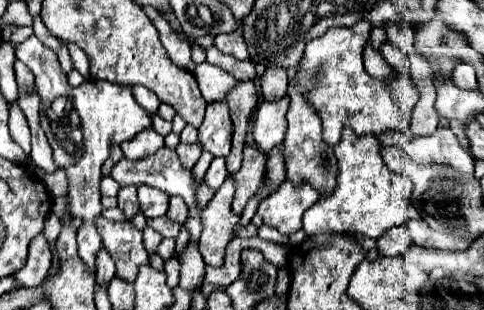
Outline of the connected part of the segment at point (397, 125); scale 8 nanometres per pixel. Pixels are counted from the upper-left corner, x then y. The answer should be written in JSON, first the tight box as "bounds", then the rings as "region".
{"bounds":[298,20,410,146],"region":[[[362,20],[350,28],[330,28],[326,34],[306,42],[306,50],[304,56],[300,60],[302,66],[302,74],[298,74],[298,84],[302,86],[302,90],[306,90],[306,94],[310,94],[310,102],[314,102],[314,108],[322,120],[322,128],[324,128],[324,140],[326,144],[334,146],[340,140],[340,132],[344,126],[350,126],[356,136],[364,136],[364,134],[382,134],[388,128],[398,130],[398,132],[408,132],[410,128],[410,108],[406,108],[406,112],[400,112],[400,108],[396,106],[396,102],[392,102],[392,92],[390,88],[386,88],[382,82],[378,82],[376,78],[372,78],[362,64],[362,48],[366,44],[366,40],[370,38],[370,22]]]}

